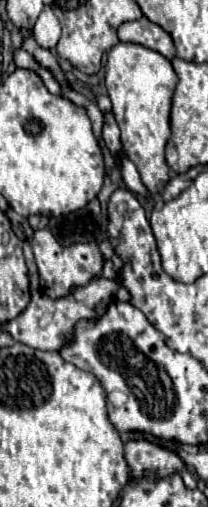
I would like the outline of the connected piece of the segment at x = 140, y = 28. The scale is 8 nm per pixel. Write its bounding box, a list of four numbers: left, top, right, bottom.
[117,17,175,59]

